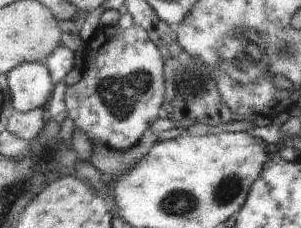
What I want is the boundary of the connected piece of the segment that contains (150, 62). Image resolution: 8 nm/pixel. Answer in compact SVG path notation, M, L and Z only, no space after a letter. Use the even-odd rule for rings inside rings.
M116 24L99 29L96 40L90 42L81 80L66 87L64 102L68 117L93 144L127 151L159 119L166 92L163 66L161 52L141 26L133 24L125 30Z

